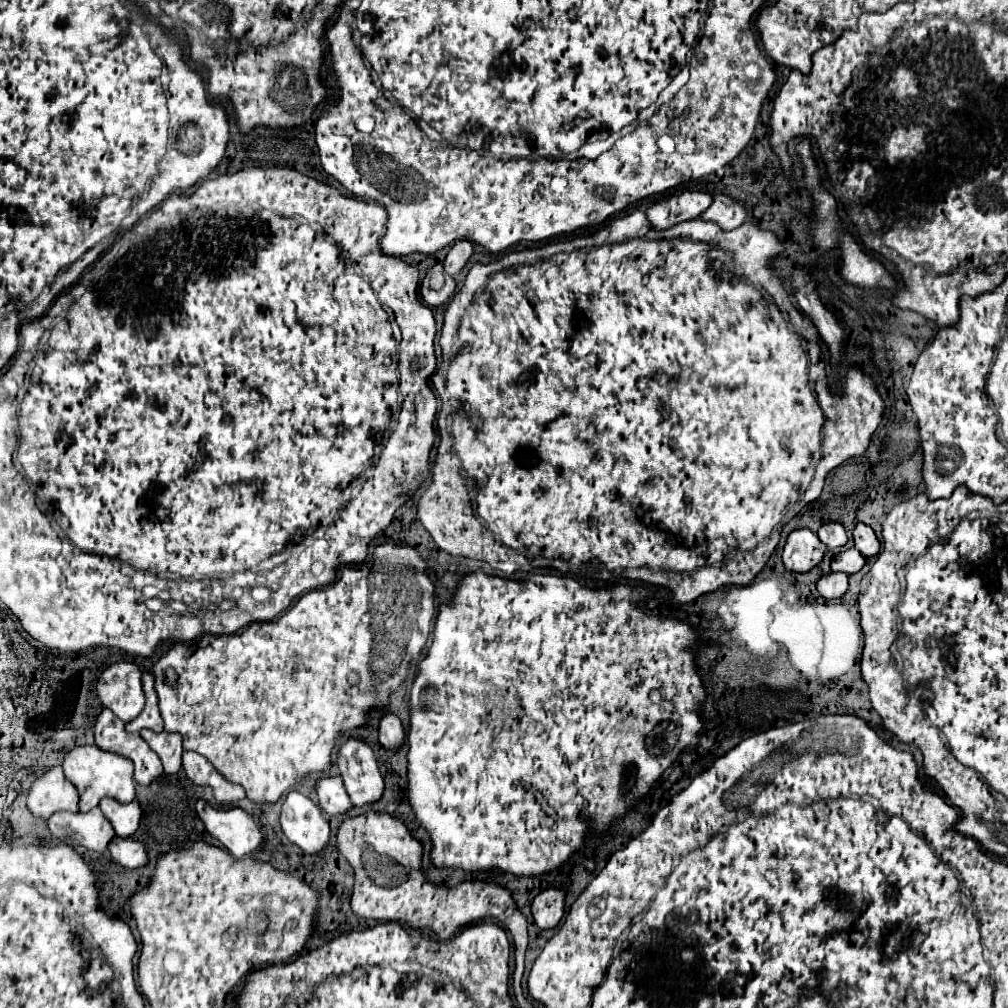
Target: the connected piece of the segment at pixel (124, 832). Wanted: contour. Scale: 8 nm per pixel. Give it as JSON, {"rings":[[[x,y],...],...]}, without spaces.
{"rings":[[[102,799],[100,805],[102,813],[106,815],[106,819],[114,825],[114,831],[118,837],[130,837],[136,829],[138,829],[138,823],[140,823],[140,817],[142,817],[142,811],[138,805],[134,803],[118,803],[116,799]]]}

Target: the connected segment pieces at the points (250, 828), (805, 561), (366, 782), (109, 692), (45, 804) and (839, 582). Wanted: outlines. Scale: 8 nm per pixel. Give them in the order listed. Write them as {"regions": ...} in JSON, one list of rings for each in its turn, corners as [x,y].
{"regions":[[[[198,801],[196,805],[198,817],[202,819],[206,831],[218,839],[234,857],[252,855],[262,849],[264,837],[254,823],[254,819],[242,811],[240,807],[220,809],[212,807],[204,801]]],[[[796,529],[786,539],[782,561],[786,569],[804,573],[822,561],[824,551],[826,545],[810,529]]],[[[348,739],[340,745],[338,767],[350,801],[356,807],[376,803],[384,793],[384,779],[370,745],[360,739]]],[[[114,663],[106,667],[96,683],[96,693],[102,707],[114,711],[124,723],[138,717],[144,705],[142,673],[134,663]]],[[[60,765],[48,769],[32,783],[28,809],[40,819],[48,819],[56,811],[78,811],[78,789],[66,779]]],[[[830,571],[816,581],[816,589],[824,599],[840,599],[848,589],[848,575]]]]}

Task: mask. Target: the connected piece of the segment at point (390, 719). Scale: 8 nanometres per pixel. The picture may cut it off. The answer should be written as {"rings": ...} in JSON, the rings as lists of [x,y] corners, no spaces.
{"rings":[[[390,713],[384,715],[380,719],[378,733],[380,733],[380,745],[386,751],[396,753],[404,745],[404,727],[396,715],[390,715]]]}

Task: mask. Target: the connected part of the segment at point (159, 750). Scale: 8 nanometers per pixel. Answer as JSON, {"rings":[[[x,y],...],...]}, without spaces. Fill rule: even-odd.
{"rings":[[[148,729],[140,731],[140,737],[150,745],[150,749],[160,757],[166,775],[174,775],[182,767],[182,737],[178,733],[154,733]]]}

